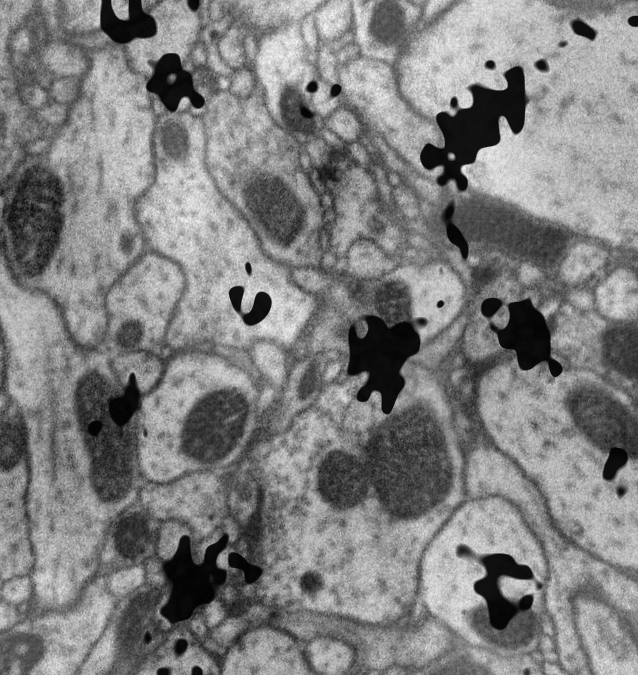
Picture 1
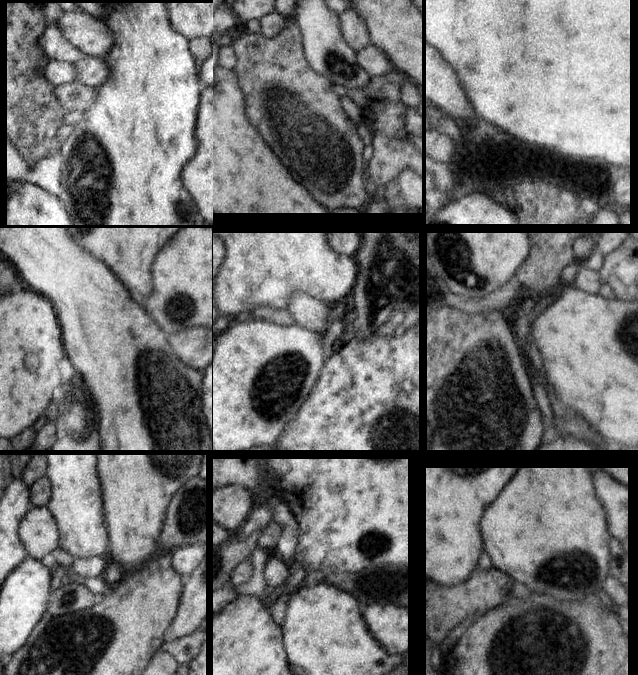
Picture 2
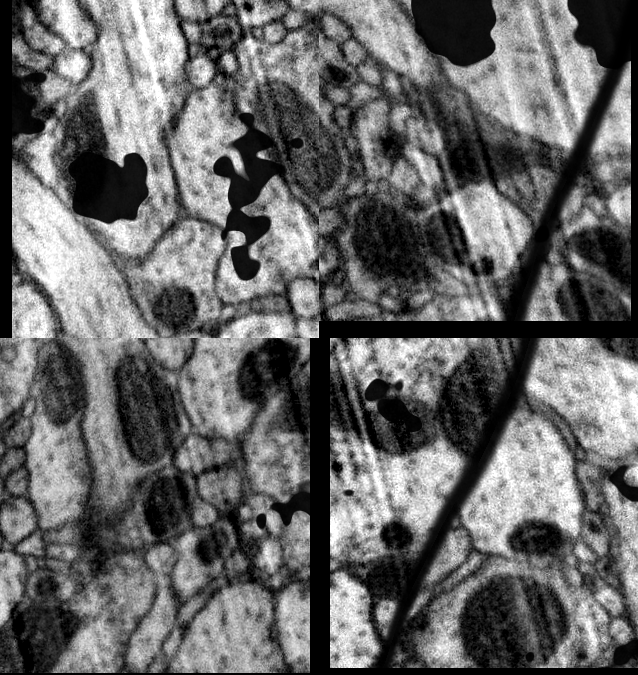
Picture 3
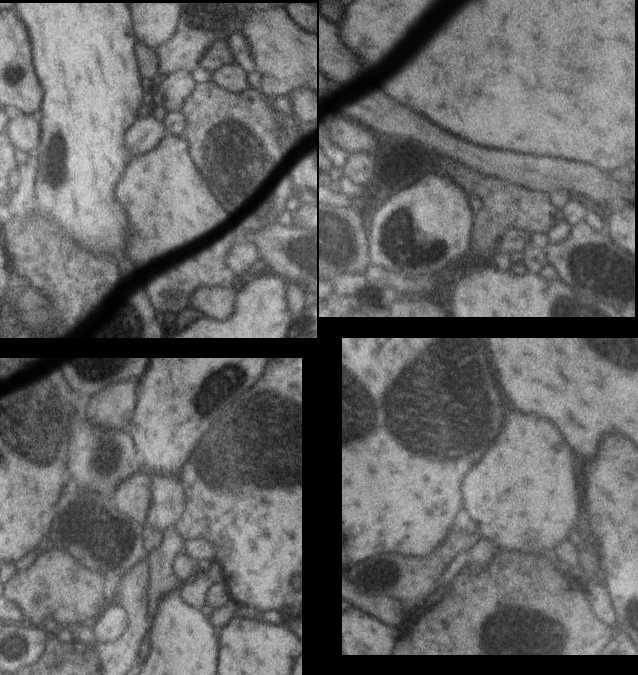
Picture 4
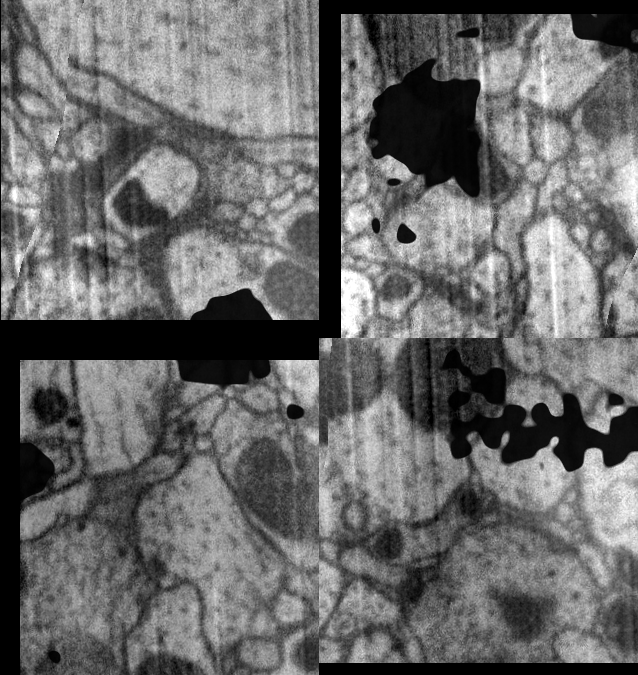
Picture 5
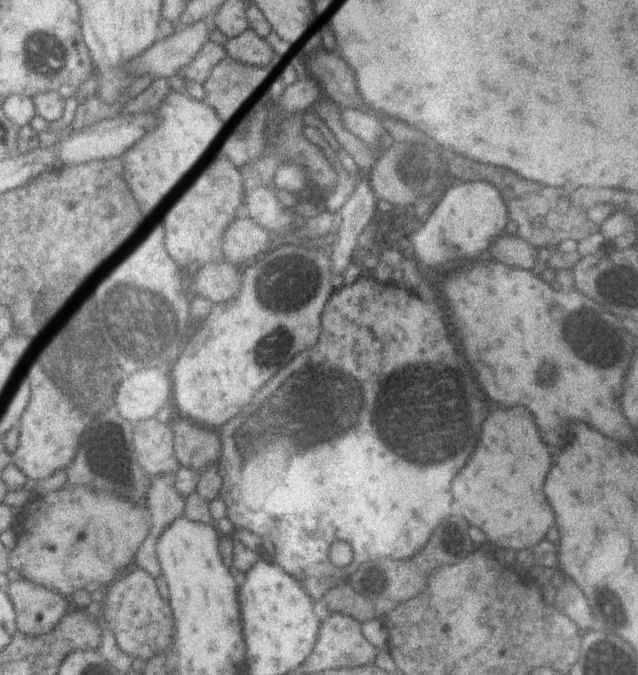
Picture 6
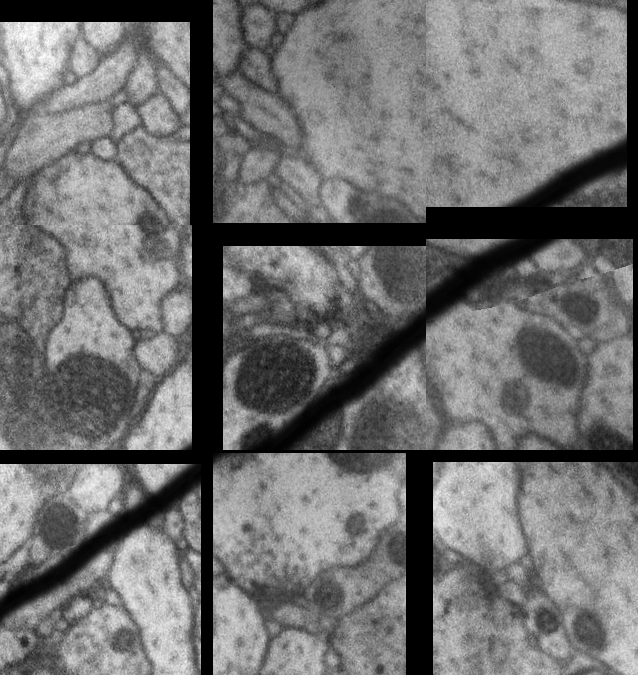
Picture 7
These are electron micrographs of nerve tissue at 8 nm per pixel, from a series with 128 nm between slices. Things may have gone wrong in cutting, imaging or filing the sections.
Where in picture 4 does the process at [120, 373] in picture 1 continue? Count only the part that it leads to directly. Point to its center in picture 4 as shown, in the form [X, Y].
[114, 408]

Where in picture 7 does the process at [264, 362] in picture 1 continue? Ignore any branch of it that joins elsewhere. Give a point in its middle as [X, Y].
[160, 353]

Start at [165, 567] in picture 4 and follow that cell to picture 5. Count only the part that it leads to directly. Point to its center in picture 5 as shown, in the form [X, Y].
[558, 178]

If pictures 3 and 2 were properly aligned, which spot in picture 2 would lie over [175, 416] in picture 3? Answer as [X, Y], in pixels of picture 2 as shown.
[200, 422]

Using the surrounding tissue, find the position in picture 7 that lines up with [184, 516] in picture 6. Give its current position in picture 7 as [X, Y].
[143, 540]

